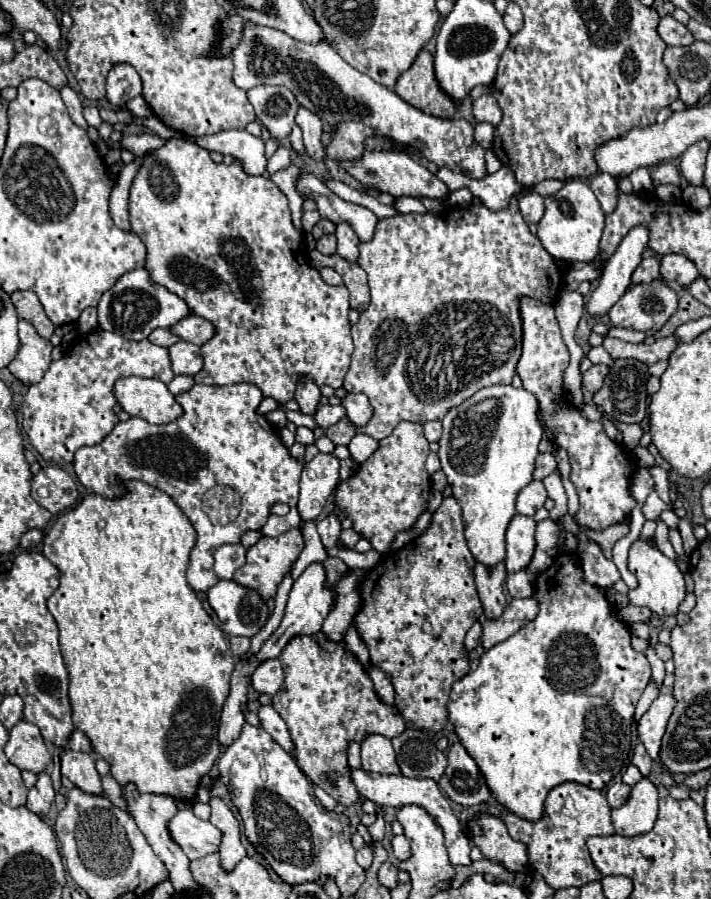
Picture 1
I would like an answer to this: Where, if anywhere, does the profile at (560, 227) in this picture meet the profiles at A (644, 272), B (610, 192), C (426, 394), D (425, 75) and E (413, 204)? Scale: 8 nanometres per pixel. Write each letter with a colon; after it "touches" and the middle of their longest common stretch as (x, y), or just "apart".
A: apart
B: touches (596, 198)
C: touches (548, 252)
D: apart
E: apart

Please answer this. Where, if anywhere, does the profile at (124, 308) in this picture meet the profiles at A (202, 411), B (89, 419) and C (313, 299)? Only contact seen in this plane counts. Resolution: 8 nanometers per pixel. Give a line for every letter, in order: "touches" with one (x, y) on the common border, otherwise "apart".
A: apart
B: touches (121, 335)
C: touches (168, 289)

